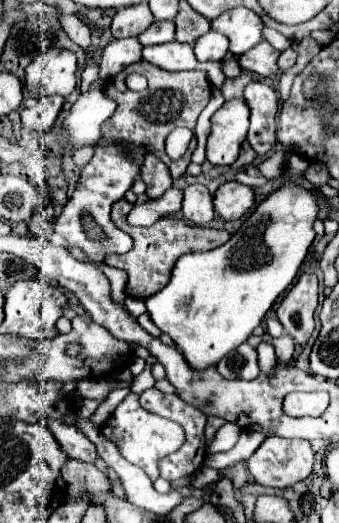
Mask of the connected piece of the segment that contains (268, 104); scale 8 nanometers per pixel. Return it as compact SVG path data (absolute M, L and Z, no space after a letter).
M261 80L249 82L249 86L245 86L243 96L251 110L251 118L249 118L251 126L249 126L247 140L253 146L253 150L259 156L263 156L263 154L271 152L277 144L275 130L277 130L279 96L269 84L265 84Z

